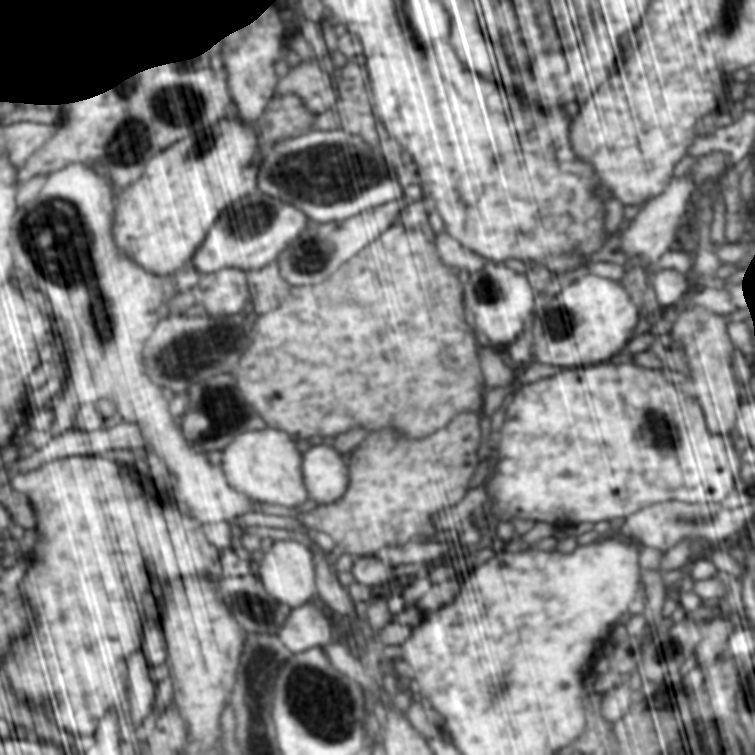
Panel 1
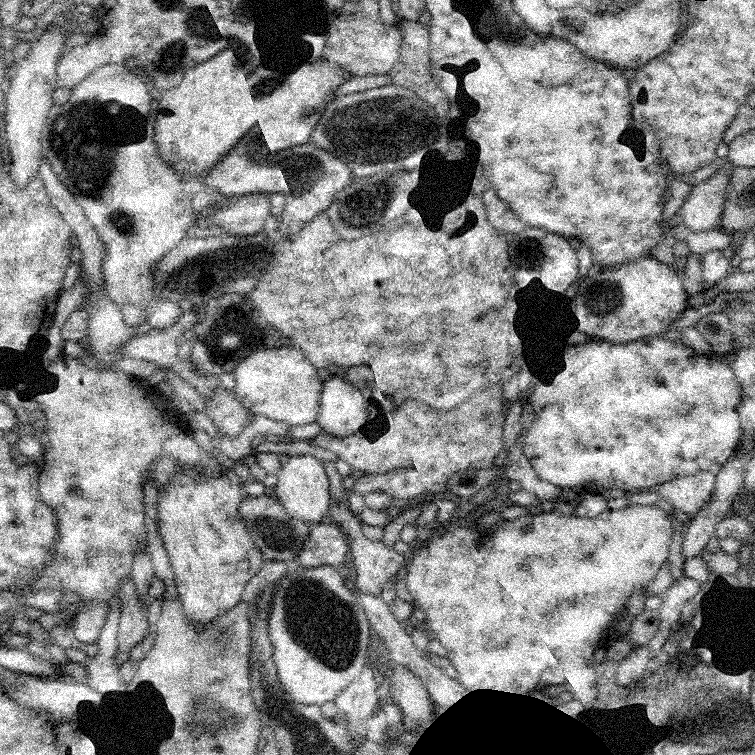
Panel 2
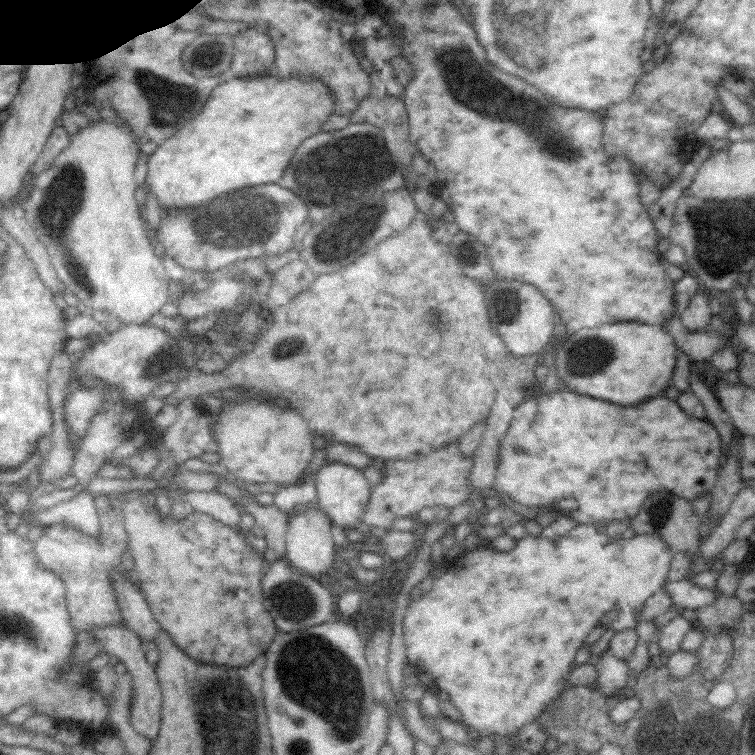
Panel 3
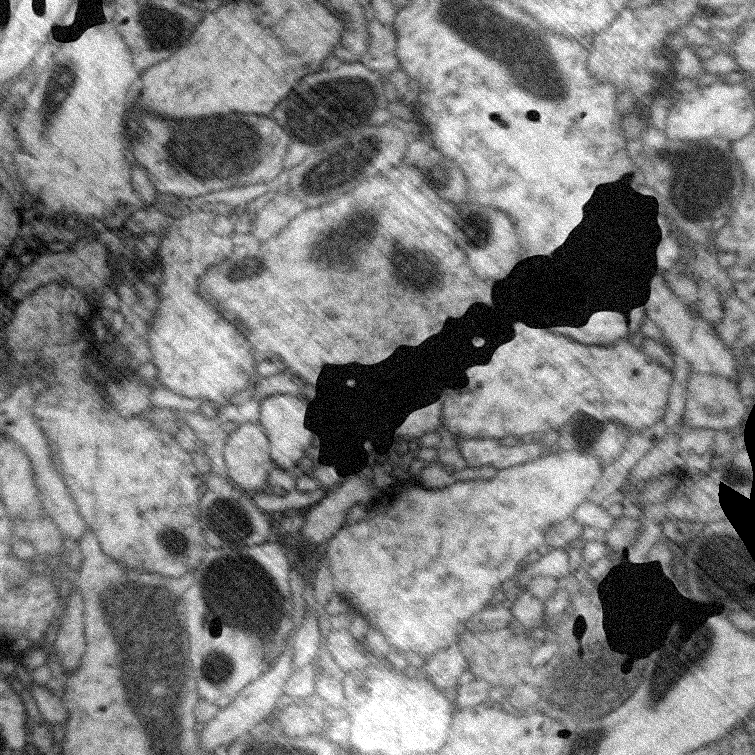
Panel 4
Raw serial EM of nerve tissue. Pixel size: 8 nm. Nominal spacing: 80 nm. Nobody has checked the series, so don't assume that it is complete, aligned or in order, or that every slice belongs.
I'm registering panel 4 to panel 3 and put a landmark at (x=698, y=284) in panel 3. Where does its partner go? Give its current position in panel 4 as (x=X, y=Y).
(x=667, y=225)

